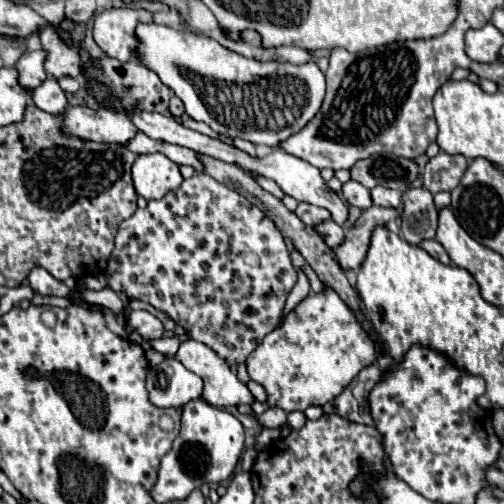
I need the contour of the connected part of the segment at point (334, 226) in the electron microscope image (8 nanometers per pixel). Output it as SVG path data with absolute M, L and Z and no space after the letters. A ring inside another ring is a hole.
M323 220L323 222L319 222L319 224L315 224L315 230L323 236L323 240L325 240L325 244L329 246L329 248L335 248L335 246L339 246L341 242L343 242L343 228L335 222L335 220Z

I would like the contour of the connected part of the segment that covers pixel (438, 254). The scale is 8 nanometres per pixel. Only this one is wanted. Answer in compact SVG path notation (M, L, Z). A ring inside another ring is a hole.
M423 240L421 248L423 248L423 250L427 250L427 252L429 252L433 258L437 258L439 262L443 262L443 264L451 264L449 254L445 252L445 248L443 248L437 240Z

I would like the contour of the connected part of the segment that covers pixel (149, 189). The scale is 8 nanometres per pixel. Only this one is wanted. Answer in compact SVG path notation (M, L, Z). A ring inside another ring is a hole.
M143 154L133 164L133 184L145 200L161 200L167 192L179 188L181 182L179 166L163 154Z

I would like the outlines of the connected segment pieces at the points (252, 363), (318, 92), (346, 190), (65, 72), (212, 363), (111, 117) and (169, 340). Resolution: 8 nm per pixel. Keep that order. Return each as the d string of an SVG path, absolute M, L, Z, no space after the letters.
M327 290L307 296L293 312L289 312L279 328L269 332L265 340L249 354L247 370L251 380L267 390L267 406L283 408L287 414L309 406L323 406L367 366L377 360L375 344L363 336L363 328L353 312L339 300L337 292Z
M149 22L137 24L135 28L137 48L135 58L149 70L153 70L165 86L169 86L175 96L181 98L185 104L185 112L197 120L205 122L211 130L219 134L227 134L231 138L243 138L253 144L263 146L277 146L287 136L299 132L321 108L325 96L325 76L321 74L315 62L311 64L281 64L281 62L257 62L243 58L227 48L223 48L217 40L209 36L199 36L183 28L171 28L165 24Z
M355 180L343 184L343 196L347 198L347 202L349 202L351 206L357 206L357 208L361 208L361 210L367 210L367 208L373 206L369 190L363 188L363 184L359 184L359 182L355 182Z
M45 28L39 34L39 38L41 38L41 48L47 52L45 72L57 80L63 76L79 78L81 74L79 52L75 52L75 48L67 48L67 44L63 44L59 36L55 36L53 28Z
M189 340L181 342L179 352L175 354L187 370L195 372L203 380L203 398L217 408L251 404L253 396L249 388L239 382L237 374L229 368L229 364L211 348L201 342Z
M69 106L63 118L63 132L81 140L127 144L135 138L137 128L127 116L107 108L91 110L85 106Z
M174 335L163 337L159 340L148 341L153 349L163 354L175 354L178 350L180 342Z

